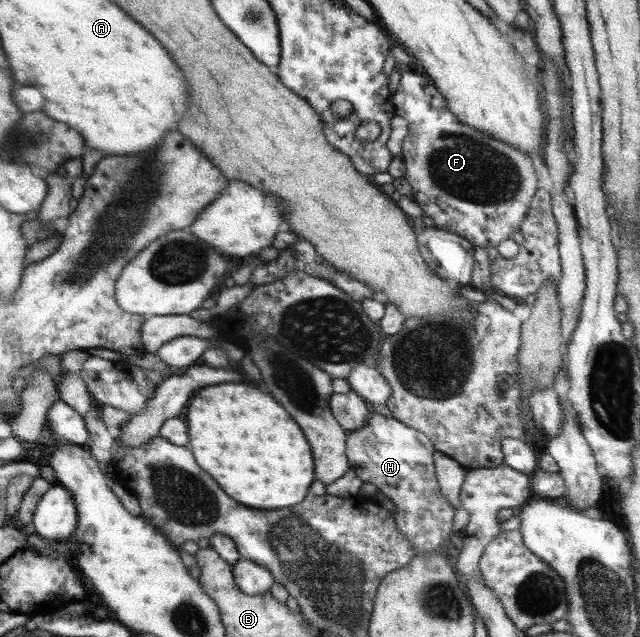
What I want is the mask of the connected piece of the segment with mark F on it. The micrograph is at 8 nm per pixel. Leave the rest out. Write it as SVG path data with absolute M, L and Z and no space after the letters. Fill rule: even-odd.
M418 70L413 72L401 72L399 86L392 93L394 114L407 120L401 157L404 164L402 177L410 186L409 197L433 220L435 227L456 234L475 247L495 247L503 240L511 239L511 234L520 230L520 224L529 211L531 197L538 189L532 158L506 142L461 124L447 108L446 100L430 78Z

